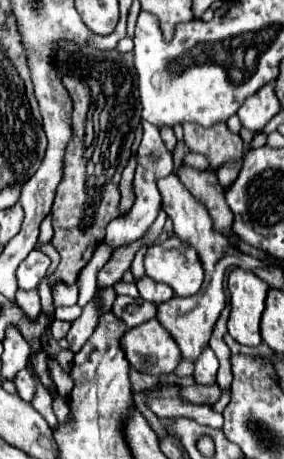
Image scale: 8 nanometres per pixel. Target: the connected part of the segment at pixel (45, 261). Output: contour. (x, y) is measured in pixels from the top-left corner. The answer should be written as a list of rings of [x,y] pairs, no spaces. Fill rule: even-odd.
[[[32,250],[16,270],[17,285],[20,290],[34,290],[46,276],[50,258],[40,250]]]

